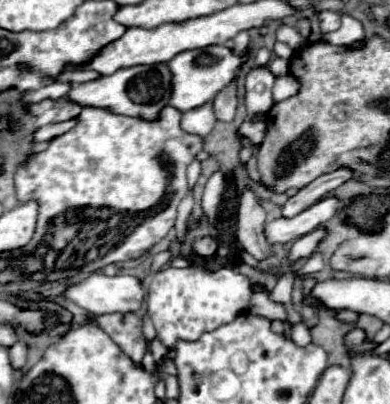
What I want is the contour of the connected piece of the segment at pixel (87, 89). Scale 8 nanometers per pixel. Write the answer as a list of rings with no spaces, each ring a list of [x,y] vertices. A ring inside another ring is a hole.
[[[157,63],[157,65],[135,65],[127,69],[119,69],[113,75],[99,77],[89,83],[79,83],[73,85],[69,91],[69,99],[87,107],[105,107],[113,113],[119,115],[129,115],[135,119],[145,119],[145,121],[157,121],[161,117],[161,109],[169,105],[169,95],[171,95],[171,71],[167,63]]]

